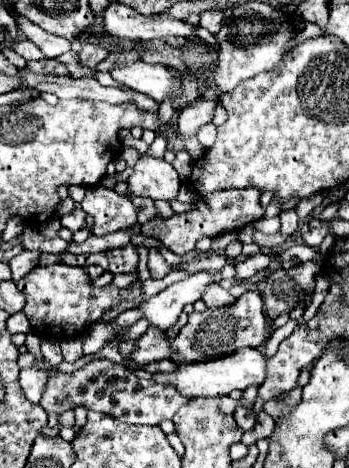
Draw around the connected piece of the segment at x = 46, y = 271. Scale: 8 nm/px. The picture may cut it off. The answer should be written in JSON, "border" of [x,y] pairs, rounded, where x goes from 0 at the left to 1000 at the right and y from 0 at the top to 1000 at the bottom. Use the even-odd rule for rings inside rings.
{"border":[[[398,526],[393,532],[398,556],[398,594],[375,607],[375,615],[338,615],[324,607],[309,611],[264,611],[252,607],[252,585],[235,573],[189,568],[189,564],[143,564],[143,568],[103,568],[86,577],[63,598],[46,603],[52,620],[80,637],[69,654],[69,671],[80,675],[97,705],[120,701],[166,701],[166,718],[223,718],[246,709],[275,684],[292,679],[315,654],[344,641],[384,641],[407,626],[407,603],[433,594],[421,571],[424,530]]]}

